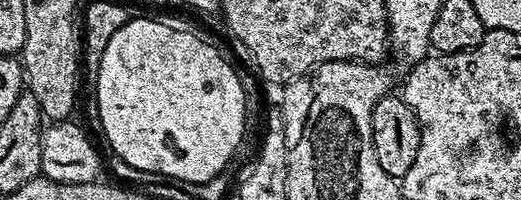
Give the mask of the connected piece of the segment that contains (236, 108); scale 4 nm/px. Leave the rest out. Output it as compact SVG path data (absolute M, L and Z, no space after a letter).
M132 17L124 26L117 28L113 40L99 61L98 70L94 71L95 78L95 102L99 105L99 122L103 125L103 134L111 145L111 150L127 166L135 170L144 170L147 174L164 174L167 178L176 178L179 184L184 182L205 182L211 177L217 176L223 169L229 166L230 158L234 156L235 149L243 142L243 129L247 126L247 98L248 91L243 90L240 71L234 70L229 63L223 59L223 54L215 46L210 46L203 38L190 34L187 30L178 30L175 26L166 26L155 18Z

